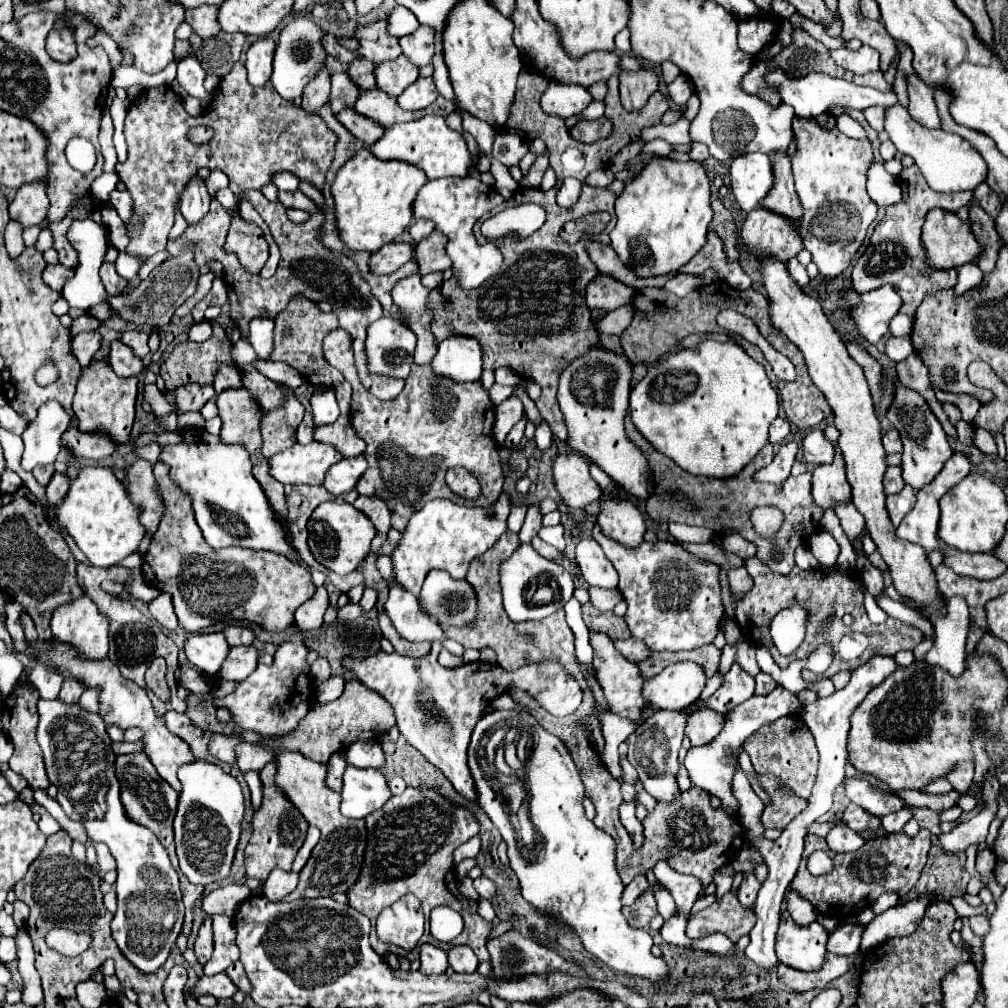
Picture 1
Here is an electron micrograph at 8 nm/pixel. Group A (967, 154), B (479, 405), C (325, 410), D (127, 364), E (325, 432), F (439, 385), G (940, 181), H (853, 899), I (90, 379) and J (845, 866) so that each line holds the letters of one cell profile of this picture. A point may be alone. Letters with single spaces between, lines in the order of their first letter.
A G
B F
C
D
E
H J
I

